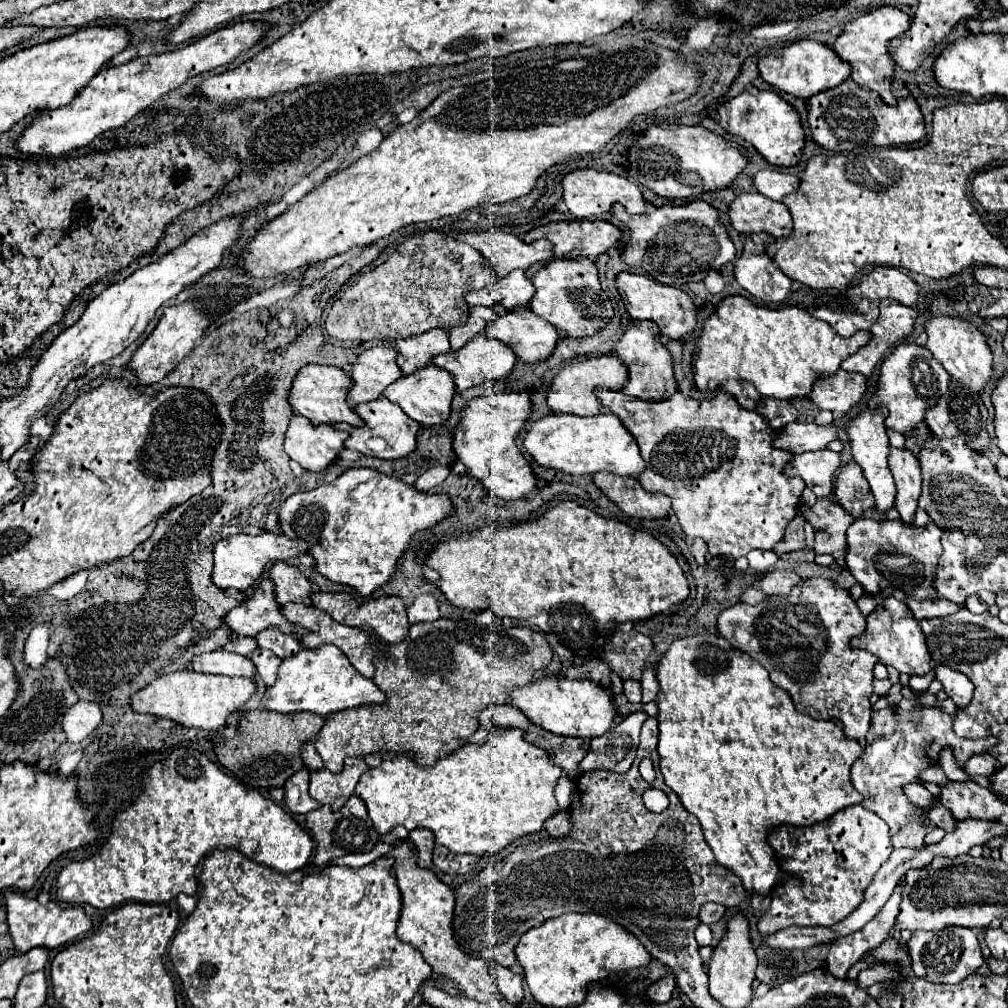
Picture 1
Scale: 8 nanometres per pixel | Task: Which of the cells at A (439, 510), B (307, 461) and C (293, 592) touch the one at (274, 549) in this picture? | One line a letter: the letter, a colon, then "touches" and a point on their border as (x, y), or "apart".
A: touches (297, 538)
B: apart
C: touches (273, 563)

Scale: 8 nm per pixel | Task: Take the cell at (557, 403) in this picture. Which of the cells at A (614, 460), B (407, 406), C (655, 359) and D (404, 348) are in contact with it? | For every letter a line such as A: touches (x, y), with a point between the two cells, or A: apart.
A: touches (577, 414)
B: apart
C: touches (625, 368)
D: apart

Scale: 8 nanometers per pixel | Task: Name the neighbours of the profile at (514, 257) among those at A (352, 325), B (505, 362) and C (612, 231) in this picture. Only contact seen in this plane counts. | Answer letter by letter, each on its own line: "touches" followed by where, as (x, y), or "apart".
A: touches (470, 246)
B: apart
C: touches (550, 245)

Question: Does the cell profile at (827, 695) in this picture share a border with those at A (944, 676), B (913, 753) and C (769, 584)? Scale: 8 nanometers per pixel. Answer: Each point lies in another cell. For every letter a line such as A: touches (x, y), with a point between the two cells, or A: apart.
A: apart
B: touches (869, 725)
C: touches (794, 587)

